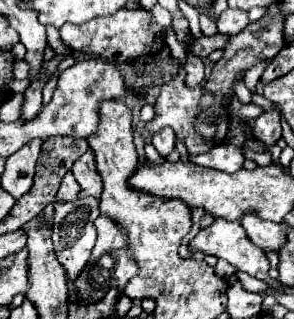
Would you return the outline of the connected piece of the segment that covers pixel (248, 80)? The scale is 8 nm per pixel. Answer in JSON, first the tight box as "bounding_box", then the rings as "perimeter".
{"bounding_box":[245,60,269,92],"perimeter":[[[263,60],[263,62],[259,62],[259,64],[255,64],[253,68],[249,68],[247,70],[247,74],[245,74],[245,86],[251,90],[251,92],[255,92],[255,88],[257,88],[257,82],[259,82],[259,78],[261,78],[261,74],[263,74],[263,70],[265,70],[265,66],[269,64],[269,60]]]}

